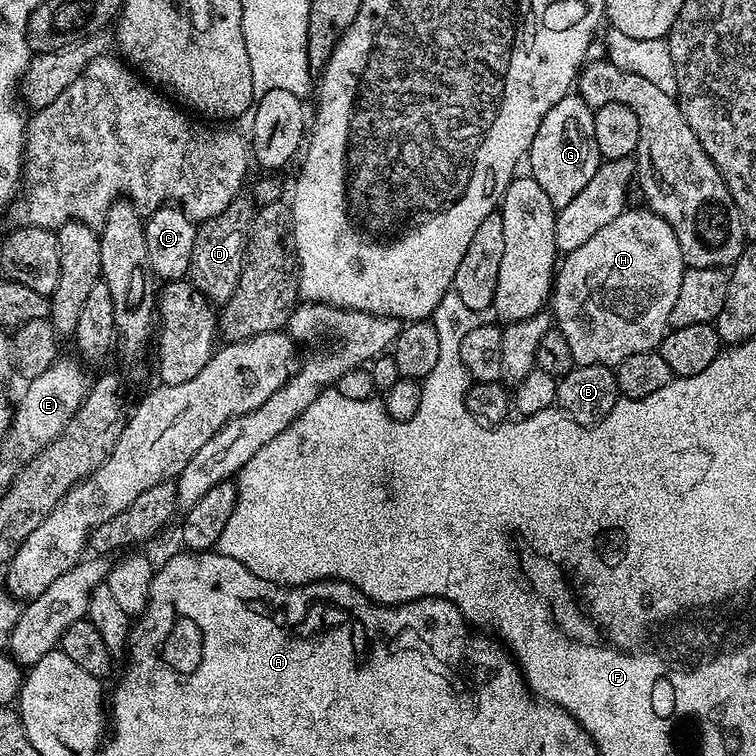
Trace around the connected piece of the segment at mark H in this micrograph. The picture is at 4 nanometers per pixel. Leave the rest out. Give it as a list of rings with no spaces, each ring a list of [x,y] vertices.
[[[629,207],[620,212],[614,222],[606,222],[606,226],[598,230],[592,238],[587,239],[582,246],[567,253],[559,261],[558,267],[554,273],[554,283],[550,293],[550,311],[554,317],[555,327],[559,328],[560,333],[566,338],[566,343],[570,346],[573,365],[594,366],[595,364],[606,364],[615,366],[630,358],[630,354],[642,354],[643,352],[655,352],[660,347],[665,336],[670,331],[670,309],[674,307],[674,301],[678,299],[678,289],[682,286],[682,278],[686,271],[686,265],[682,258],[682,250],[678,246],[678,238],[670,226],[658,215],[658,213],[649,210],[647,207],[641,208]]]

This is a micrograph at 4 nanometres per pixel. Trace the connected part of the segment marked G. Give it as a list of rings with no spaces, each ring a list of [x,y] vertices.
[[[579,94],[562,97],[542,118],[538,134],[534,134],[534,142],[528,147],[526,164],[532,167],[532,179],[546,190],[546,198],[559,210],[594,178],[601,163],[598,141],[594,139],[594,109]]]

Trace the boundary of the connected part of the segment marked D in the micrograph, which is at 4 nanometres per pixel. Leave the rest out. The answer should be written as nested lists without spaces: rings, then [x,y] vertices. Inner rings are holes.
[[[247,194],[235,196],[230,206],[222,210],[222,214],[203,221],[196,229],[194,254],[190,258],[187,279],[193,288],[203,292],[216,306],[223,306],[230,299],[242,274],[244,253],[248,250],[248,237],[252,231],[252,220],[256,216],[257,209],[253,197],[248,196]]]

